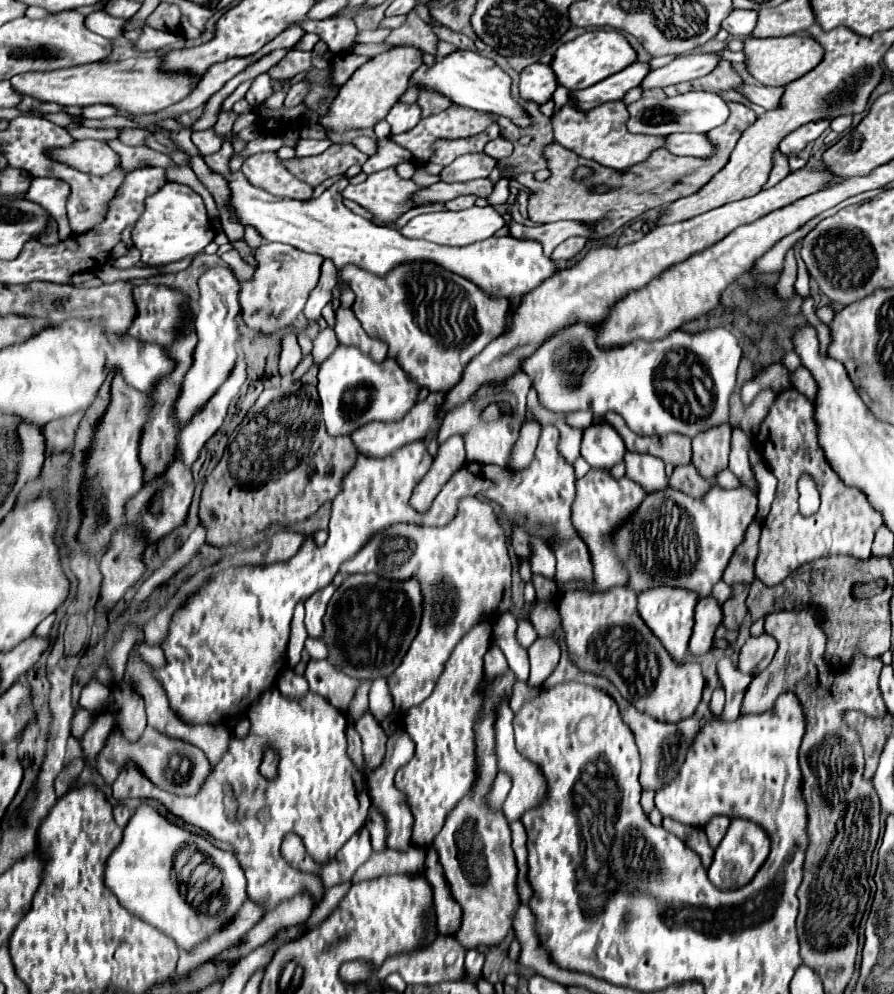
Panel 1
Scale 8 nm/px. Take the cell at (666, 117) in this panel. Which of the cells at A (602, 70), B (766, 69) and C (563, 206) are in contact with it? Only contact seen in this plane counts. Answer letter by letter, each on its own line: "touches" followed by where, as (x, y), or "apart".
A: apart
B: apart
C: touches (724, 121)

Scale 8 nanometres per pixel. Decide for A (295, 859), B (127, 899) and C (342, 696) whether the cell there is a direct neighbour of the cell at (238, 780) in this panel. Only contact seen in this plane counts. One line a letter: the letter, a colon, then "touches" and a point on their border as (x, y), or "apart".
A: touches (305, 850)
B: touches (244, 877)
C: touches (328, 700)

